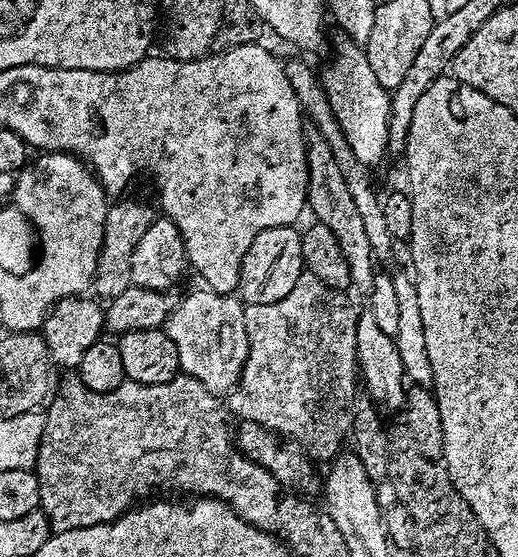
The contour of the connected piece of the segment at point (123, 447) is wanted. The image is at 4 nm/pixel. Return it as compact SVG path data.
M66 372L59 377L54 399L49 406L45 407L44 417L46 423L44 424L44 432L40 436L38 455L33 471L37 474L40 484L40 509L46 514L47 520L50 521L50 529L55 534L72 532L76 528L92 528L96 524L104 524L105 522L114 522L139 500L149 499L153 495L150 494L153 490L175 490L178 493L175 495L178 496L216 498L219 502L227 502L241 518L256 528L270 532L277 527L278 500L280 497L278 481L263 466L248 460L238 451L235 439L232 437L232 426L226 423L227 411L224 409L219 395L213 394L208 388L204 388L204 384L200 384L200 380L189 378L187 374L179 372L176 377L164 384L140 384L127 380L121 382L116 388L112 388L112 392L92 392L92 388L88 388L78 379L77 373Z

